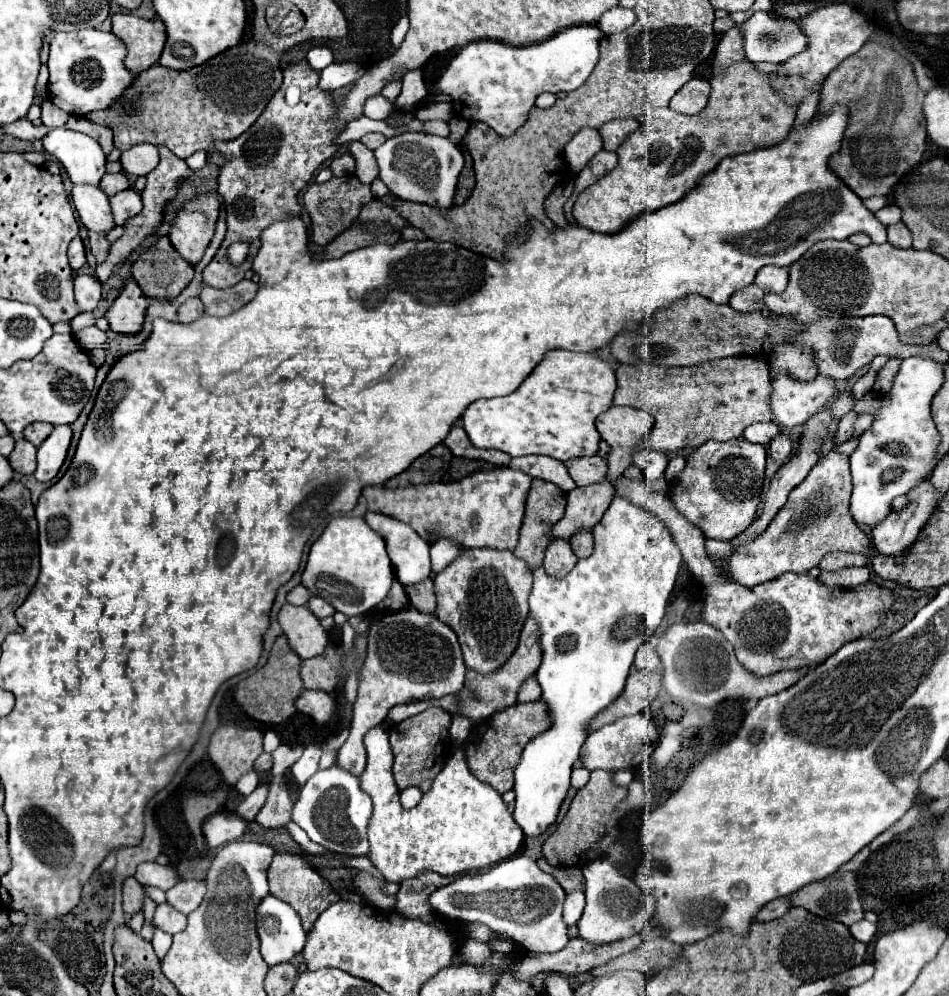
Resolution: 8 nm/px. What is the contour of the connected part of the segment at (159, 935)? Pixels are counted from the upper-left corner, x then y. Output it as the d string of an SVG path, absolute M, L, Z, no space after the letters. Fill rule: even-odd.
M154 927L152 947L154 947L154 951L156 951L156 955L158 955L160 959L162 959L162 957L168 953L168 949L170 949L170 943L172 943L172 935L168 935L168 933L160 931L158 927Z

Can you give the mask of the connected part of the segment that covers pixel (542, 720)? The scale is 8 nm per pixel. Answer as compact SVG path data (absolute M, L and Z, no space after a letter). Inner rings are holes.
M544 701L536 703L518 703L512 705L494 717L486 719L482 725L476 725L466 739L466 757L470 771L484 783L490 783L498 793L506 793L514 787L514 769L520 761L524 745L536 735L550 729L550 713Z

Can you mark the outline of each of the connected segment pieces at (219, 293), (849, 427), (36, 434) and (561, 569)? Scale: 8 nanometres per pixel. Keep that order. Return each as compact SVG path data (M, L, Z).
M244 279L244 281L236 283L236 287L232 287L232 289L204 287L200 299L202 299L208 315L230 315L230 313L238 311L240 307L244 307L246 303L250 303L256 295L256 289L258 289L256 283L252 283L250 279Z
M854 411L844 415L844 419L840 421L840 427L836 431L836 443L844 443L844 441L852 439L852 435L854 435L854 421L856 421L856 413Z
M32 423L24 429L24 437L34 445L34 447L40 447L42 441L52 433L52 425L50 423Z
M554 539L552 545L548 547L546 551L546 557L544 557L544 569L550 577L564 577L570 573L570 569L578 563L576 555L572 553L570 549L570 543L564 543L560 539Z

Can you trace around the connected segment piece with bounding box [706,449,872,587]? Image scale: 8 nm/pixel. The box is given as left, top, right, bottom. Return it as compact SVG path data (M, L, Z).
M838 453L826 455L816 467L810 471L808 479L792 491L784 511L772 519L768 531L756 543L748 547L740 547L740 551L732 551L726 541L706 541L706 551L714 559L722 571L728 573L730 579L738 581L744 587L756 587L760 583L778 579L782 573L808 573L812 567L818 567L824 555L828 553L862 553L870 555L872 543L868 535L856 525L850 515L850 495L852 495L852 475L848 457Z

